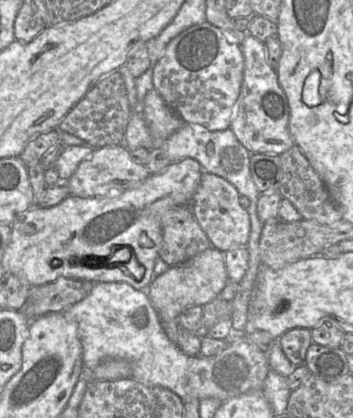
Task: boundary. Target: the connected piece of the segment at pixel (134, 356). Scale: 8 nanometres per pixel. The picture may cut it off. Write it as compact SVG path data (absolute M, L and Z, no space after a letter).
M124 282L95 283L90 293L81 301L71 305L63 314L75 322L82 344L83 376L90 377L92 371L107 358L121 358L130 362L132 379L146 386L159 386L171 390L184 402L193 398L200 401L216 398L224 402L232 397L252 390L263 390L270 370L267 356L246 336L239 338L219 354L211 357L189 357L173 343L162 327L162 322L153 307L146 290L136 290Z

